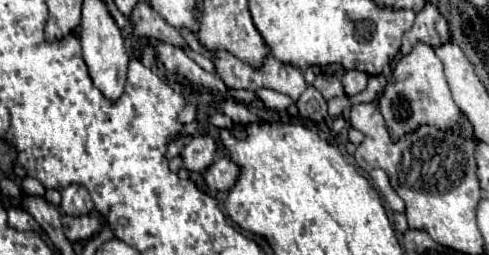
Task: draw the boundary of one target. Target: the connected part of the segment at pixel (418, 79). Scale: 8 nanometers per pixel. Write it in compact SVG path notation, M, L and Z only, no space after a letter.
M421 42L415 44L409 56L403 56L397 62L377 106L381 116L385 118L385 126L393 142L401 140L401 136L407 136L409 132L415 132L421 124L435 124L437 128L449 132L459 128L461 122L461 110L451 98L441 60L435 56L431 46Z

